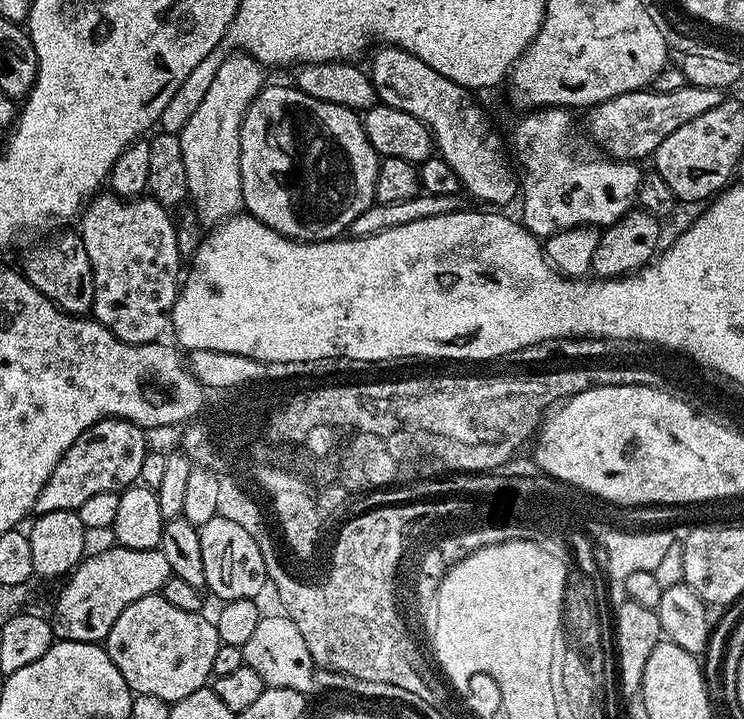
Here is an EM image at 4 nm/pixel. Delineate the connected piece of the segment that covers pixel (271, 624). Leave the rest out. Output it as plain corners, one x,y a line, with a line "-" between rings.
283,614
261,615
257,628
250,634
243,650
245,665
250,670
257,672
264,679
267,687
298,690
305,694
315,693
316,663
310,658
310,650
306,646
306,641
302,639
298,626
294,626
294,622
289,616

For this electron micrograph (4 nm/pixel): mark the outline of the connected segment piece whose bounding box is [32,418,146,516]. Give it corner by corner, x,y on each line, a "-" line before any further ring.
123,418
99,420
90,426
62,454
58,466
46,478
46,484
38,494
32,512
36,516
50,514
54,510
75,512
94,494
120,492
131,488
140,479
142,458
146,451
144,445
145,429

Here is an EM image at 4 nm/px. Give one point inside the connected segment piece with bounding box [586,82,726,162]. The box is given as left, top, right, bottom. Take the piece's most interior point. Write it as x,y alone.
630,127

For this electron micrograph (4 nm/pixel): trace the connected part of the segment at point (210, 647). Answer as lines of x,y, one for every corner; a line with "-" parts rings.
160,594
147,596
126,606
126,610
118,614
118,622
114,622
106,641
114,666
122,670
122,678
126,678
135,695
154,694
169,702
186,698
186,694
194,694
194,690
205,687
209,683
214,666
214,654
218,654
220,645
218,630
209,617
207,620
200,612
177,610

